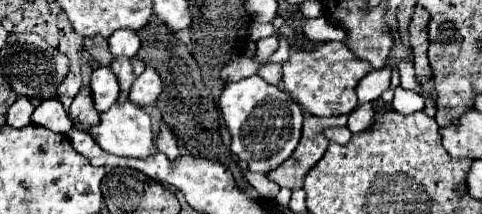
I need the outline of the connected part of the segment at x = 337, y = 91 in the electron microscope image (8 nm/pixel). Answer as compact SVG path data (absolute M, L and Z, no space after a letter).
M288 22L280 26L280 34L288 40L288 46L290 46L290 58L282 62L284 90L304 110L308 110L314 116L350 114L358 106L356 92L354 92L356 84L372 70L370 62L356 58L354 52L342 42L320 42L320 44L314 44L312 48L302 48L300 34L296 34Z

